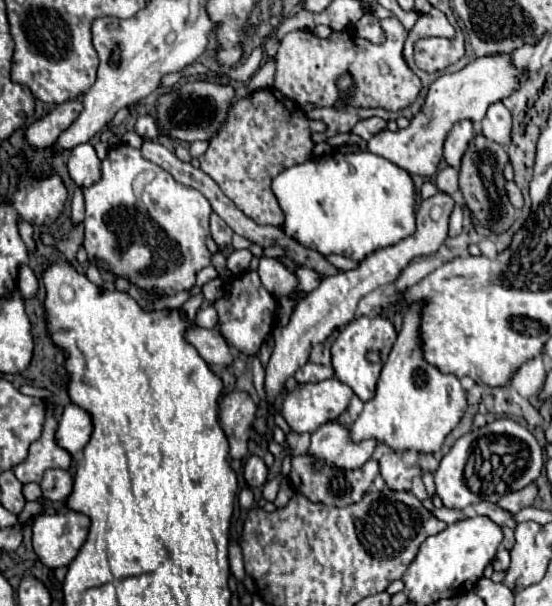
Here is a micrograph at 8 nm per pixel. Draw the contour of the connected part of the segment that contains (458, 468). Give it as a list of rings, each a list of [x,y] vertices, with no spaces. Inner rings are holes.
[[[469,432],[463,438],[459,438],[455,442],[455,446],[443,456],[443,460],[435,472],[437,494],[441,496],[441,500],[447,508],[463,510],[473,502],[479,502],[483,498],[495,500],[495,496],[497,496],[493,490],[485,490],[487,496],[483,492],[473,492],[463,478],[463,470],[467,466],[469,456],[471,456],[471,448],[473,448],[471,442],[473,440],[477,440],[475,432]]]

